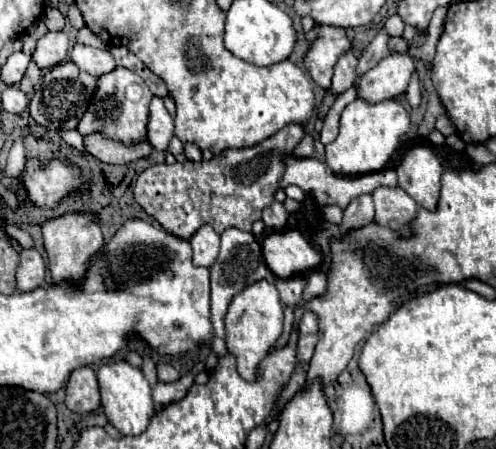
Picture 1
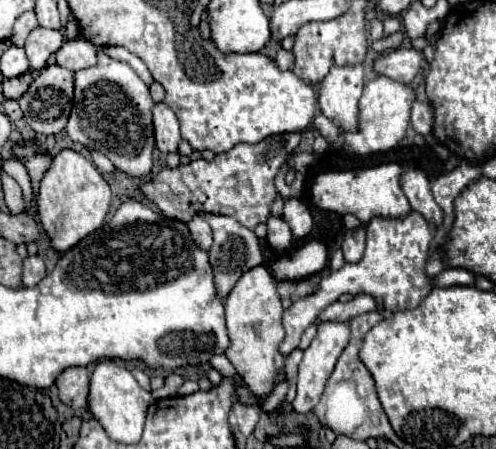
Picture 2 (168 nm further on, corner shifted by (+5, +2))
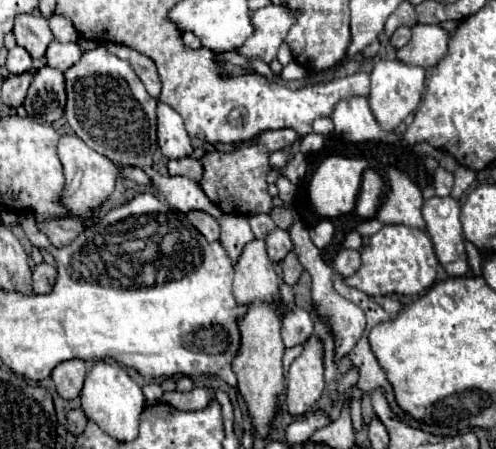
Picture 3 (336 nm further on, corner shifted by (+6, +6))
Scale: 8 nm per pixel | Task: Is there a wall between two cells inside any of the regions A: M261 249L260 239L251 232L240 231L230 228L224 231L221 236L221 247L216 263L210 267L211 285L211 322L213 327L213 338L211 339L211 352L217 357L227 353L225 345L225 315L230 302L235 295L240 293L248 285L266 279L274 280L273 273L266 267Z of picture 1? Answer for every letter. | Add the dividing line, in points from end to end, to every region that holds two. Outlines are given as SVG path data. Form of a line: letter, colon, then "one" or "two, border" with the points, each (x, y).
A: one

